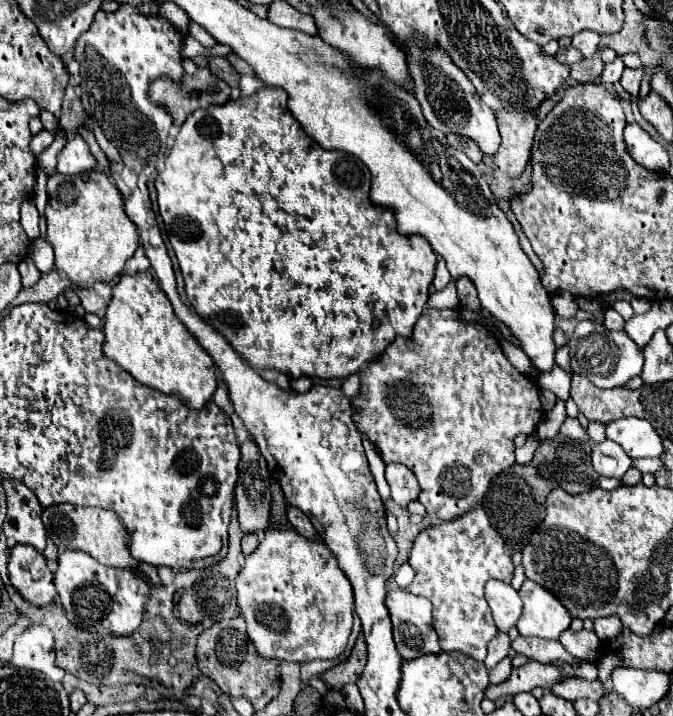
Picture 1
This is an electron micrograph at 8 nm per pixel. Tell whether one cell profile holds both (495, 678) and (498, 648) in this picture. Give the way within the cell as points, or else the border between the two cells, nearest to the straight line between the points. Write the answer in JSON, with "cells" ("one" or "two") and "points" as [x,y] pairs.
{"cells":"two","points":[[489,671],[500,660],[508,656]]}

